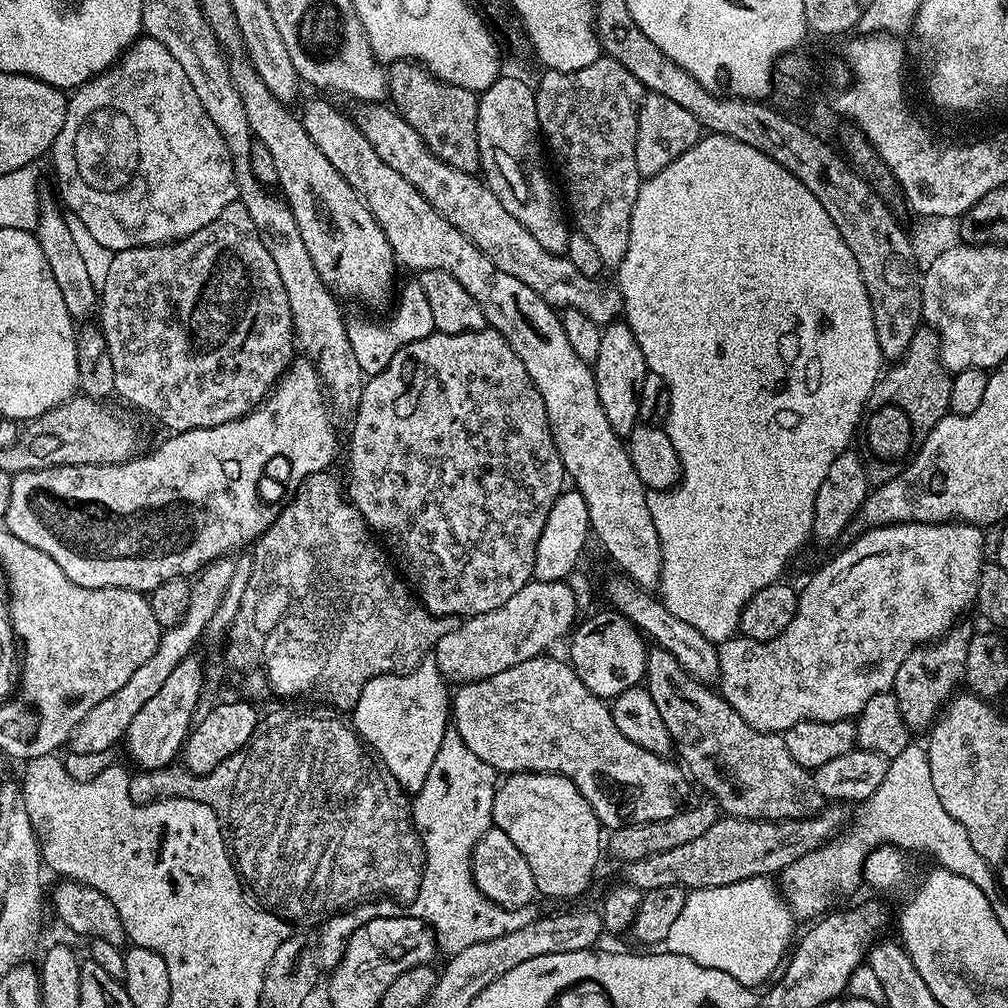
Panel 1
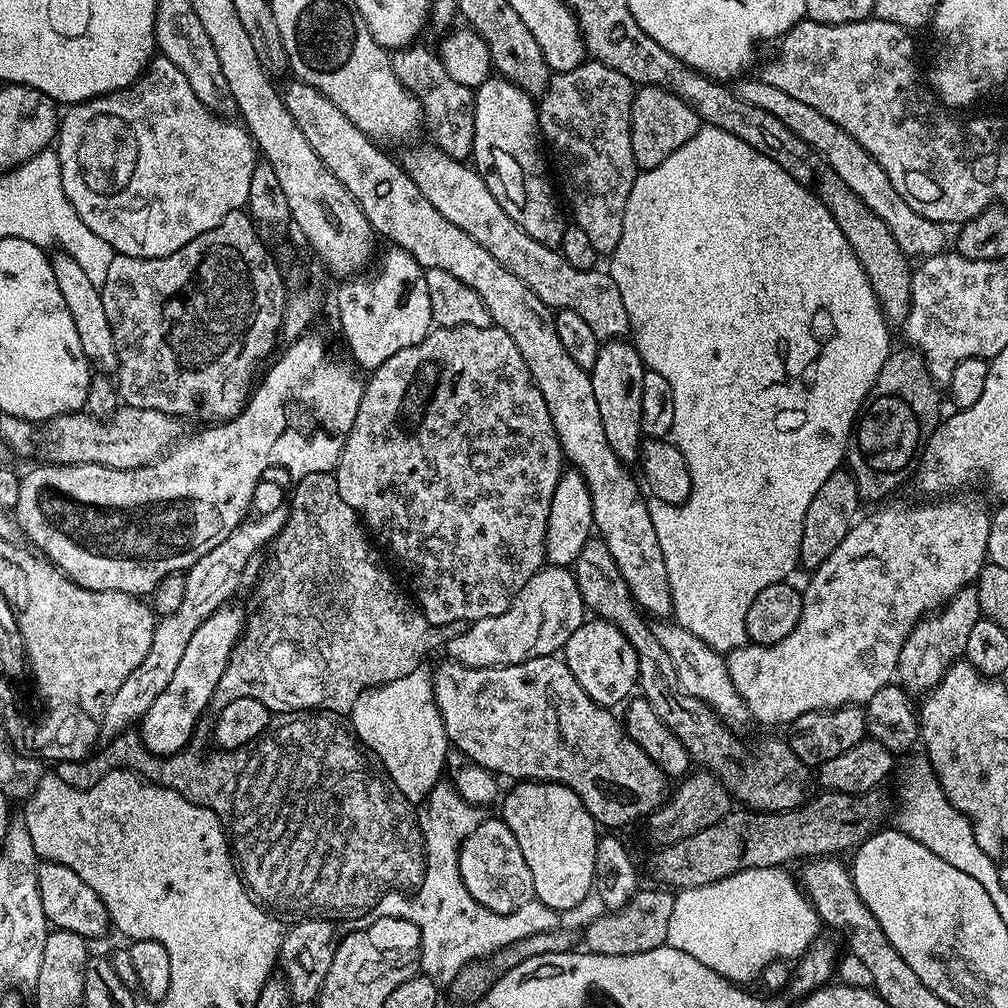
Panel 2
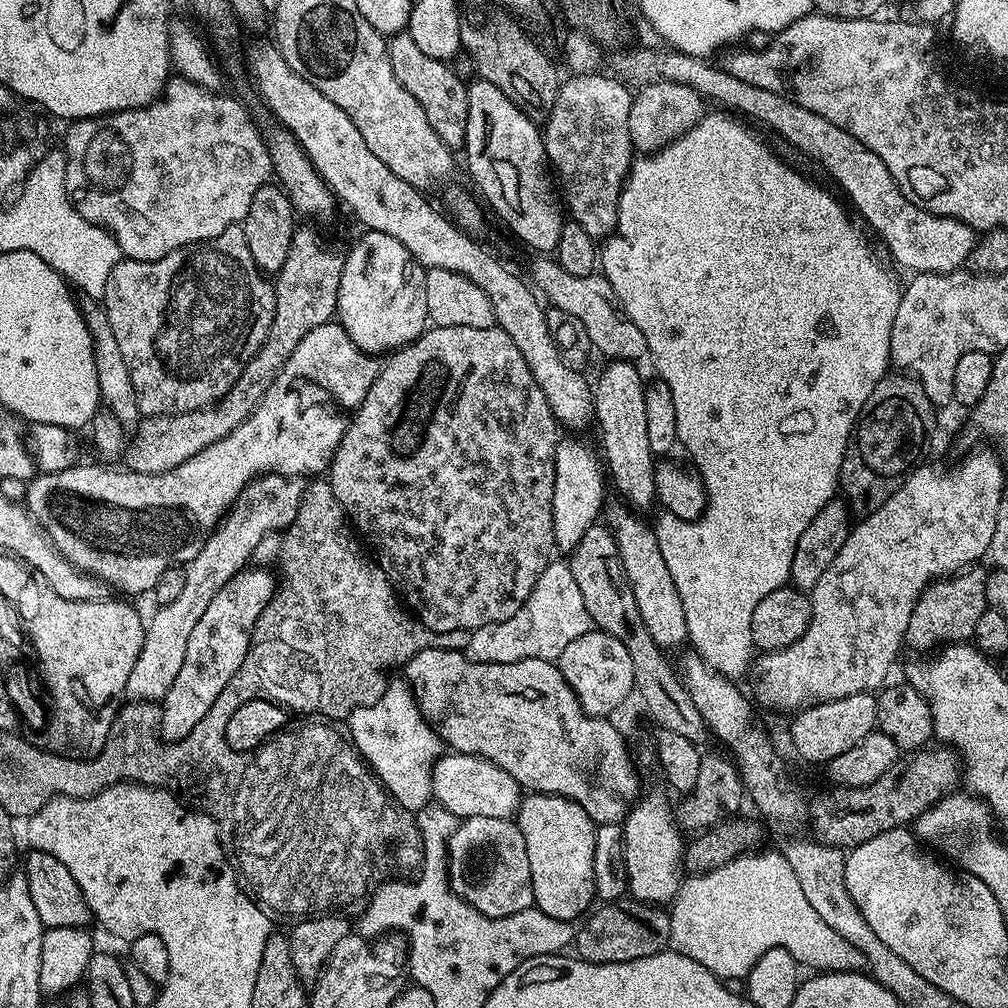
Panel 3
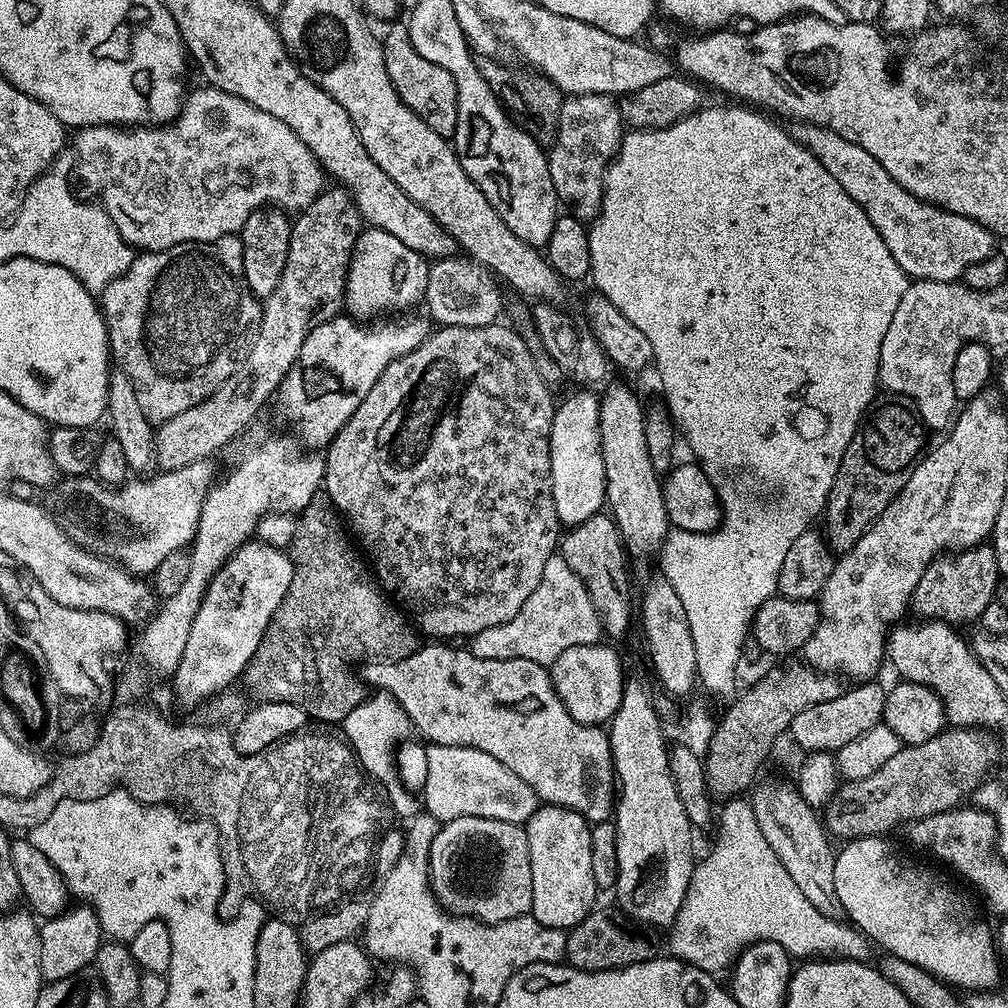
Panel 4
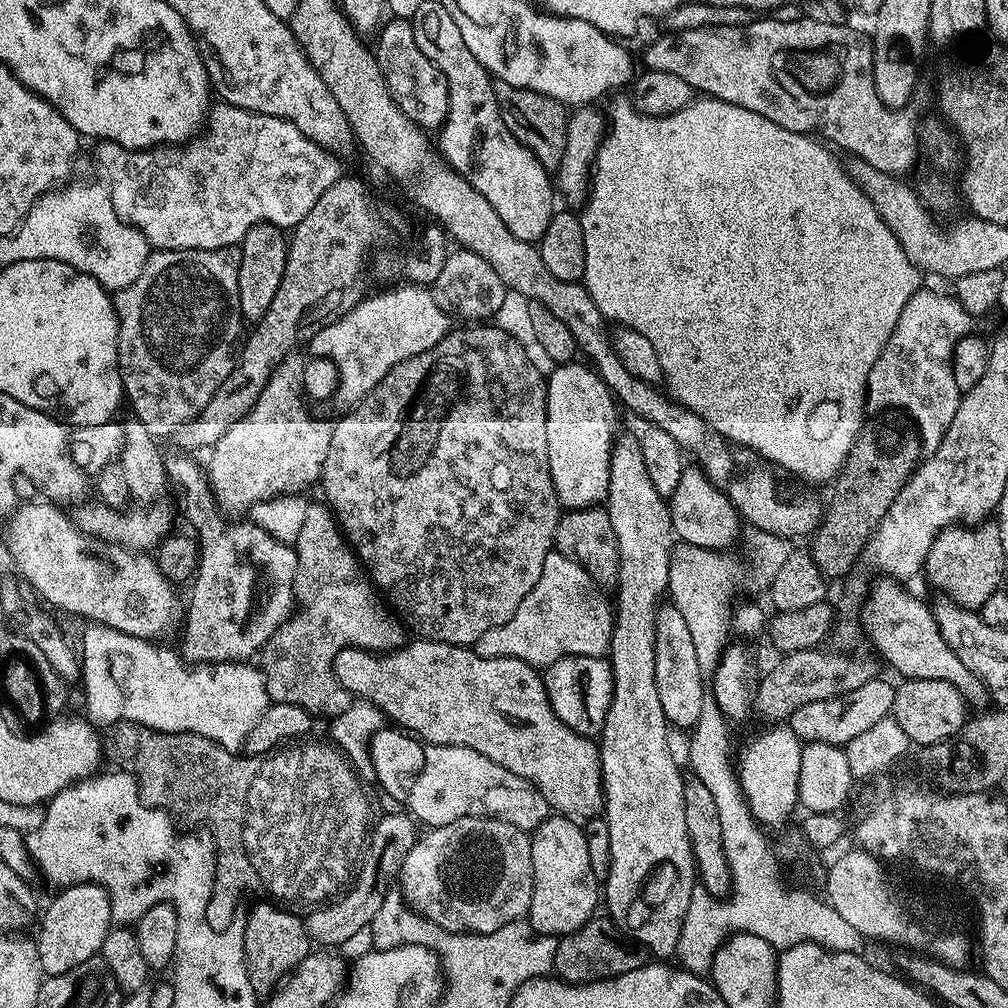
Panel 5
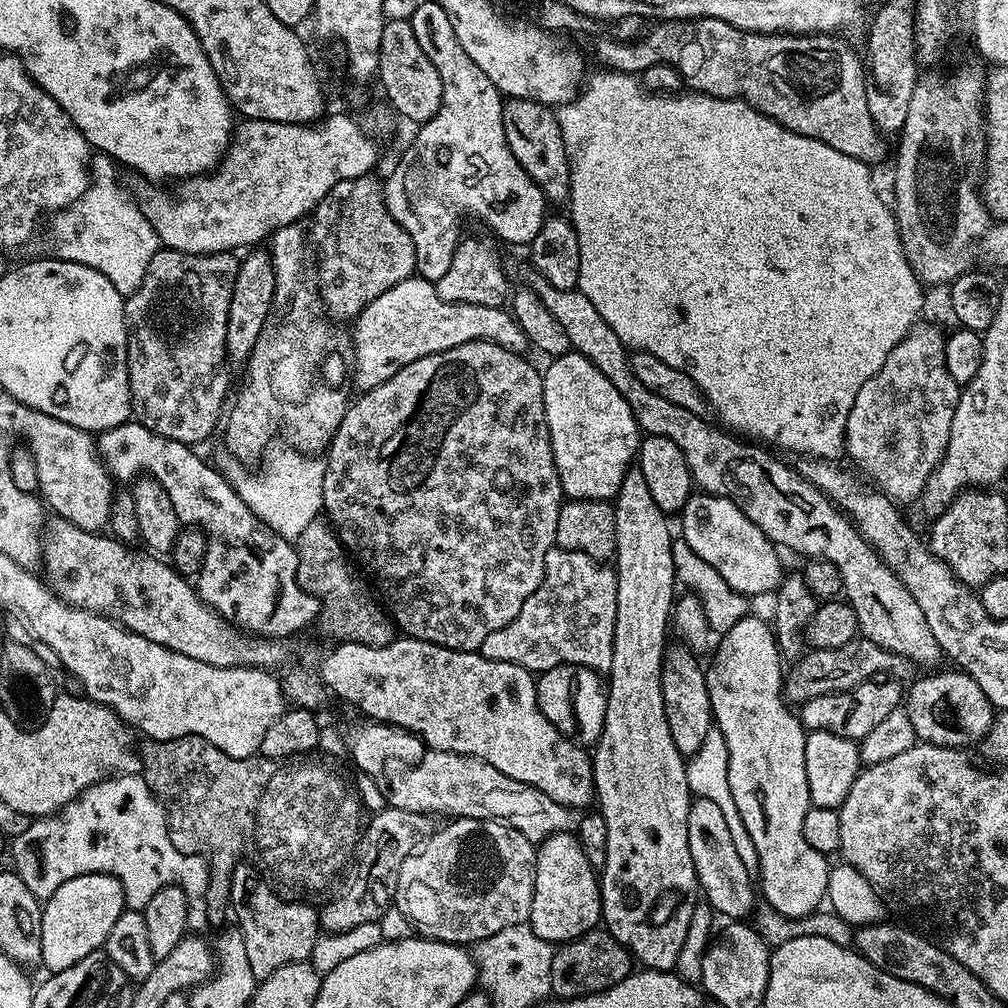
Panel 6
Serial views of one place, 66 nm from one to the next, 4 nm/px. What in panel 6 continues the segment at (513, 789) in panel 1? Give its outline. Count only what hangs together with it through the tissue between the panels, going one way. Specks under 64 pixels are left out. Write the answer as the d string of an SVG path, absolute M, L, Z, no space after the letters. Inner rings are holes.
M561 830L539 841L534 898L526 921L534 934L553 946L559 946L593 931L601 920L598 872L586 862L586 854L582 854L576 836L571 831Z

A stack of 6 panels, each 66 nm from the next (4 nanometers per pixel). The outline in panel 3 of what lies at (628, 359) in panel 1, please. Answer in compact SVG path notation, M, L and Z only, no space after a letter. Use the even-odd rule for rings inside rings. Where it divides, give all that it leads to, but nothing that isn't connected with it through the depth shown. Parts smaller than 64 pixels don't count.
M614 360L605 363L601 370L600 377L594 380L594 424L600 427L600 448L602 462L606 467L607 475L610 477L610 484L621 492L623 499L633 509L644 510L654 504L656 491L654 490L654 470L658 463L657 457L650 450L648 440L648 428L646 427L646 402L644 401L645 377L640 377L640 372L635 363L631 360Z

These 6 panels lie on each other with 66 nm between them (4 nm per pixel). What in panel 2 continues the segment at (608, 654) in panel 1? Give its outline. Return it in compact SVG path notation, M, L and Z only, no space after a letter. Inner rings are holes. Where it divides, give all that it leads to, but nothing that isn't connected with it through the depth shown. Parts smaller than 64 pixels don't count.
M588 618L565 642L562 649L564 665L578 678L578 686L596 704L605 706L623 705L633 695L638 684L638 658L634 646L626 640L626 634L610 622L599 618Z

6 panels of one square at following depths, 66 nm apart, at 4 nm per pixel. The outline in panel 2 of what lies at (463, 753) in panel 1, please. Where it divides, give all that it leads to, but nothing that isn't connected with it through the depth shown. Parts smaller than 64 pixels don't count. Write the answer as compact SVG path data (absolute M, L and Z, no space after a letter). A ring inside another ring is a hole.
M436 783L428 792L428 796L418 804L418 827L422 838L424 839L424 880L420 883L419 888L411 894L403 892L388 892L379 902L378 912L380 916L389 916L390 918L402 918L414 922L418 926L422 946L420 947L419 971L423 975L436 981L440 986L451 985L451 982L460 971L468 964L475 964L483 961L490 956L503 953L506 946L514 942L522 942L522 938L530 938L534 934L546 934L550 930L561 927L561 913L556 912L550 906L546 906L541 900L532 899L526 902L517 912L510 914L498 914L494 910L486 910L482 902L474 902L470 890L462 882L460 873L460 847L462 842L479 826L482 819L481 809L475 804L466 802L456 793L455 787L451 783ZM436 852L448 852L448 872L436 872L432 863L436 860Z

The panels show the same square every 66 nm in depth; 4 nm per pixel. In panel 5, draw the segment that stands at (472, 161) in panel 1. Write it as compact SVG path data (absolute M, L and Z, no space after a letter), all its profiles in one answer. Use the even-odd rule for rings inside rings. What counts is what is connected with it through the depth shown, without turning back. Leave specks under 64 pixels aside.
M395 18L389 21L389 24L387 21L379 29L375 37L377 40L376 44L374 43L374 51L392 100L402 110L402 114L406 114L406 118L416 123L417 128L439 130L446 122L446 114L450 110L448 80L442 70L438 70L438 66L434 66L434 62L430 62L430 58L426 58L422 50L418 50L411 23Z

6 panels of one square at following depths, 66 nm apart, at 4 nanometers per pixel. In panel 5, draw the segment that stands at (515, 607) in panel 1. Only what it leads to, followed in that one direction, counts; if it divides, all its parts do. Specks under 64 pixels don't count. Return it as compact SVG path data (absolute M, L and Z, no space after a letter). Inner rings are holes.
M555 550L549 552L546 562L542 562L542 578L522 598L522 606L514 610L514 618L494 630L486 630L474 645L474 651L482 658L518 658L531 664L537 670L547 669L549 664L558 662L563 656L604 656L612 647L612 621L614 608L604 597L605 589L596 579L570 556L563 556Z

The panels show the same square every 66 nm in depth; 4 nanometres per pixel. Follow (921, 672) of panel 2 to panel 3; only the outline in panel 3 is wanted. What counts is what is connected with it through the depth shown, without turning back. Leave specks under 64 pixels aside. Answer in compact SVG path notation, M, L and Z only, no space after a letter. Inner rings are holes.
M969 566L954 576L937 578L924 589L918 598L914 610L910 614L910 622L906 626L904 644L912 647L916 654L928 654L946 644L968 642L974 637L974 626L978 626L978 618L982 618L984 611L989 608L986 598L986 578L988 572L980 566Z

